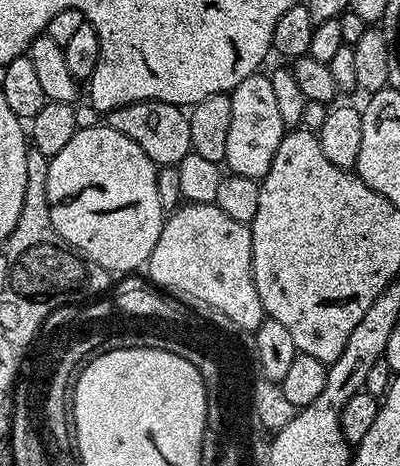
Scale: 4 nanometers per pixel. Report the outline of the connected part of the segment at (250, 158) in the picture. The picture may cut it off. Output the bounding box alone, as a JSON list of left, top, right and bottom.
[225,73,285,180]

